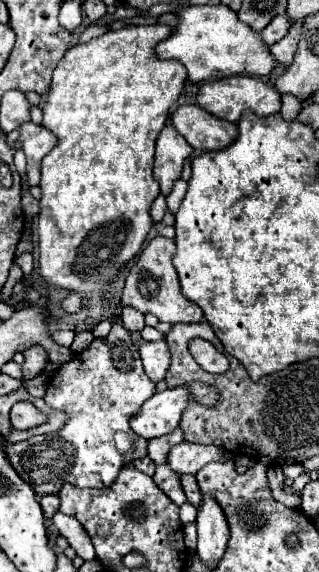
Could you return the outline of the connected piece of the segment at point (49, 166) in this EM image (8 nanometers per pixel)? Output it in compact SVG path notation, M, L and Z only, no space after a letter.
M150 24L150 26L124 26L122 30L110 30L106 34L102 34L100 38L94 38L86 44L76 44L72 46L62 60L58 62L58 66L54 68L54 76L50 82L50 90L42 108L44 120L42 126L48 128L56 138L58 144L44 156L42 160L42 178L40 178L40 190L42 190L42 198L40 198L40 214L38 214L38 246L40 246L40 258L38 258L38 268L40 268L40 276L56 286L56 288L64 288L68 292L78 292L82 296L94 296L100 294L104 296L108 284L124 270L124 266L140 252L150 228L152 228L152 218L150 218L150 206L156 200L156 196L160 194L160 188L156 184L156 178L152 174L154 168L154 144L156 144L156 136L160 134L160 130L164 128L166 120L168 120L168 110L170 106L178 100L182 86L186 82L186 72L184 66L176 60L156 60L154 56L154 44L158 44L162 40L162 36L166 36L170 32L168 26L164 24Z

